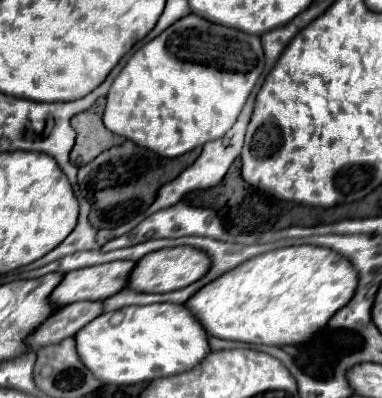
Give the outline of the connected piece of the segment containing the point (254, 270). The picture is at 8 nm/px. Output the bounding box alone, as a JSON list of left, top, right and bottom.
[185,246,357,346]

